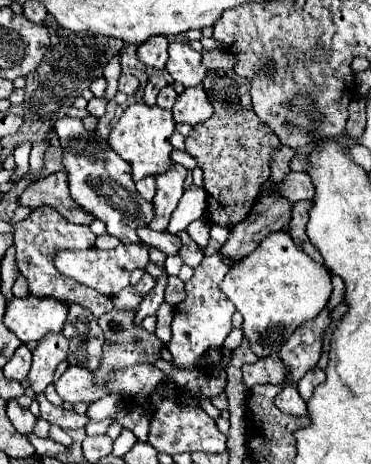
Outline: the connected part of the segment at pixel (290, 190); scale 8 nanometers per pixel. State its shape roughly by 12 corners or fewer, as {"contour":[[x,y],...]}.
{"contour":[[285,175],[275,195],[289,203],[311,199],[309,175]]}

